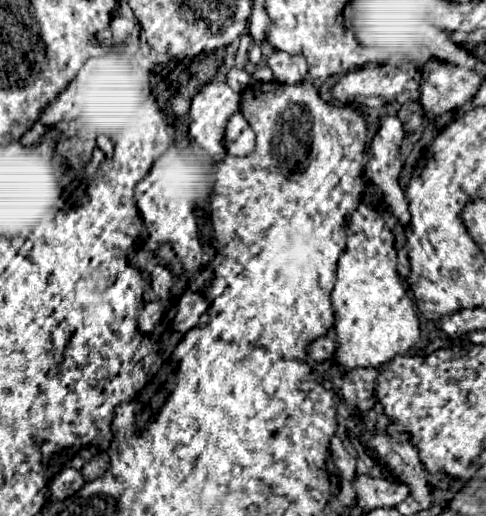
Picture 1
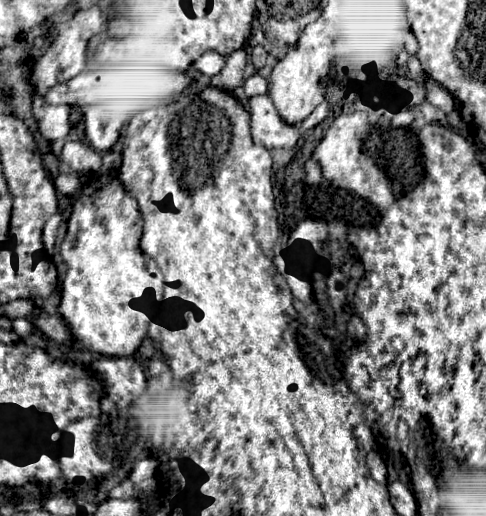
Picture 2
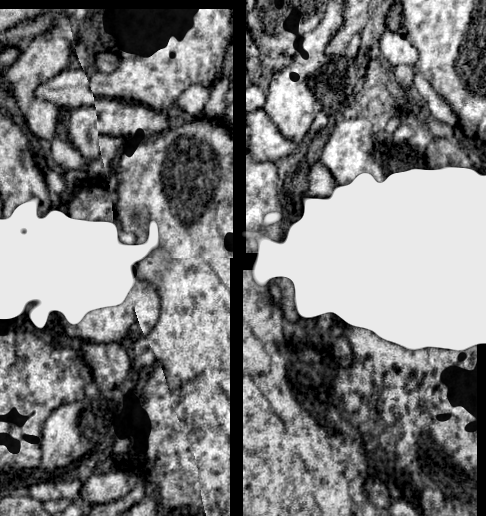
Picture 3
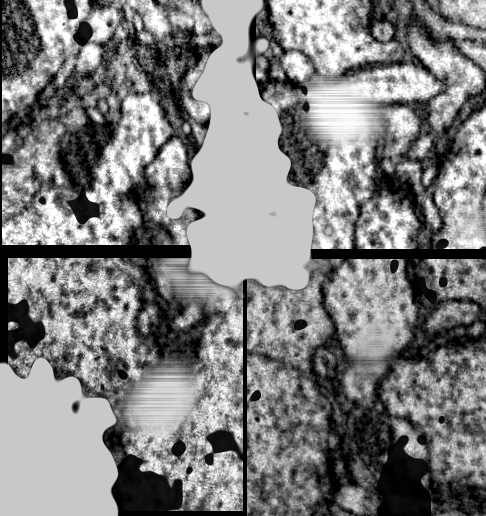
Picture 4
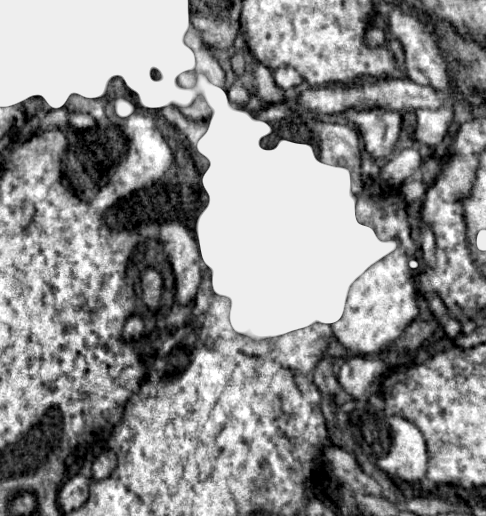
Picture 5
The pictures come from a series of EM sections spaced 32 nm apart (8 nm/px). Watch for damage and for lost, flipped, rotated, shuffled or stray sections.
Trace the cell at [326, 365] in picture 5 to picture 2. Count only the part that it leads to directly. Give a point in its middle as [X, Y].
[159, 373]

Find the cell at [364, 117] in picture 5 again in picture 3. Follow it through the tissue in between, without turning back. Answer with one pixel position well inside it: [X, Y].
[85, 125]

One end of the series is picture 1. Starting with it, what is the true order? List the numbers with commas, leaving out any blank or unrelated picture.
1, 4, 3, 2, 5

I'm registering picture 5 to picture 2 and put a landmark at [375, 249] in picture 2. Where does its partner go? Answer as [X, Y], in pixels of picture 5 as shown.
[112, 250]

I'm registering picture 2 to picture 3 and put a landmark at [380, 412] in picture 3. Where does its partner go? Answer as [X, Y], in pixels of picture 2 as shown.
[385, 390]

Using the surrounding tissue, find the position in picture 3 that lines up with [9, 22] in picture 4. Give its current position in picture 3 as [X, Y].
[484, 44]

